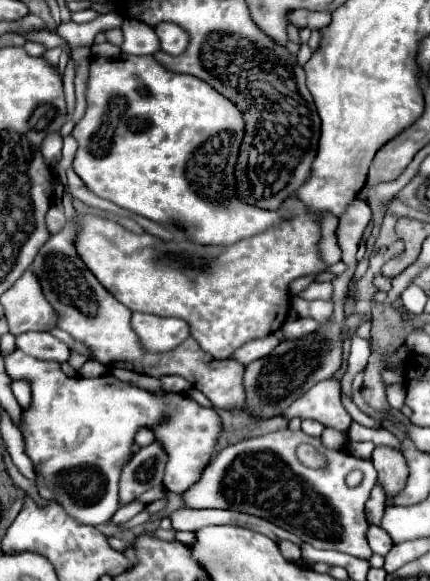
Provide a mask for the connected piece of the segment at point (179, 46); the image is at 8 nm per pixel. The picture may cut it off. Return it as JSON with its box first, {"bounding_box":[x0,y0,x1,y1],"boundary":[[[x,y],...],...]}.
{"bounding_box":[155,22,189,55],"boundary":[[[162,22],[155,25],[155,33],[161,41],[161,51],[165,51],[169,55],[181,55],[189,43],[189,35],[172,22]]]}

